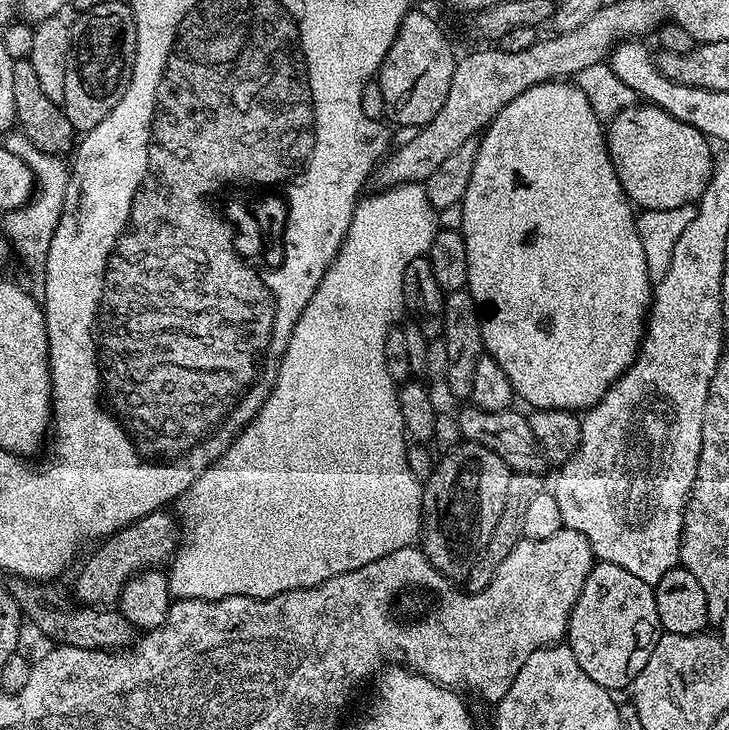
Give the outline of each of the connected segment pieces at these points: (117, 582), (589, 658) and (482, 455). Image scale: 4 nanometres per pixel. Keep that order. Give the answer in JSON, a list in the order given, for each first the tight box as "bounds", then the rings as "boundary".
[{"bounds":[75,511,178,606],"boundary":[[[171,511],[147,512],[140,520],[120,528],[91,549],[92,557],[76,576],[75,599],[85,606],[112,606],[120,599],[124,583],[138,572],[167,565],[178,547],[178,524]]]},{"bounds":[566,563,661,690],"boundary":[[[593,563],[568,623],[566,643],[574,658],[578,658],[578,666],[582,666],[598,686],[609,690],[627,689],[634,678],[638,678],[638,670],[646,666],[650,650],[654,650],[661,635],[653,585],[634,578],[634,574],[622,570],[622,566]]]},{"bounds":[418,442,513,582],"boundary":[[[461,442],[441,456],[444,457],[435,461],[432,473],[423,485],[423,527],[418,540],[431,564],[449,580],[459,582],[475,560],[477,563],[483,555],[494,526],[498,526],[502,506],[506,506],[506,486],[513,471],[506,466],[506,462],[502,462],[502,458],[498,458],[498,454],[494,454],[494,450],[481,444]]]}]

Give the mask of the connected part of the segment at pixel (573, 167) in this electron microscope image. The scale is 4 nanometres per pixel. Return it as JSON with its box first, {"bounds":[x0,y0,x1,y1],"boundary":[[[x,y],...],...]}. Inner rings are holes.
{"bounds":[459,80,654,413],"boundary":[[[547,80],[545,84],[539,84],[533,88],[527,88],[522,94],[518,94],[518,98],[514,98],[507,106],[502,109],[496,117],[488,123],[488,127],[484,129],[479,137],[476,146],[476,157],[474,158],[474,174],[470,174],[470,186],[466,186],[466,194],[460,204],[462,210],[462,222],[459,231],[464,233],[464,241],[466,242],[466,266],[468,267],[468,286],[466,291],[471,294],[480,313],[480,329],[482,330],[482,338],[484,339],[484,351],[487,355],[494,358],[494,362],[498,362],[498,366],[502,366],[502,370],[506,370],[506,378],[510,378],[510,386],[513,393],[517,397],[520,396],[529,405],[529,409],[538,408],[565,408],[567,412],[579,413],[581,410],[593,408],[599,402],[601,396],[604,395],[605,389],[611,388],[619,376],[627,371],[628,367],[636,361],[636,353],[639,349],[641,341],[644,339],[644,329],[646,327],[646,317],[650,307],[650,301],[654,295],[653,281],[648,279],[646,268],[646,254],[642,254],[642,238],[638,238],[638,226],[636,225],[634,216],[634,205],[628,199],[627,194],[622,190],[622,182],[616,179],[616,171],[612,165],[612,159],[608,153],[608,142],[606,139],[606,128],[599,116],[594,114],[594,110],[590,106],[590,102],[586,98],[586,94],[582,94],[582,90],[577,88],[575,83],[565,82],[564,80]]]}

